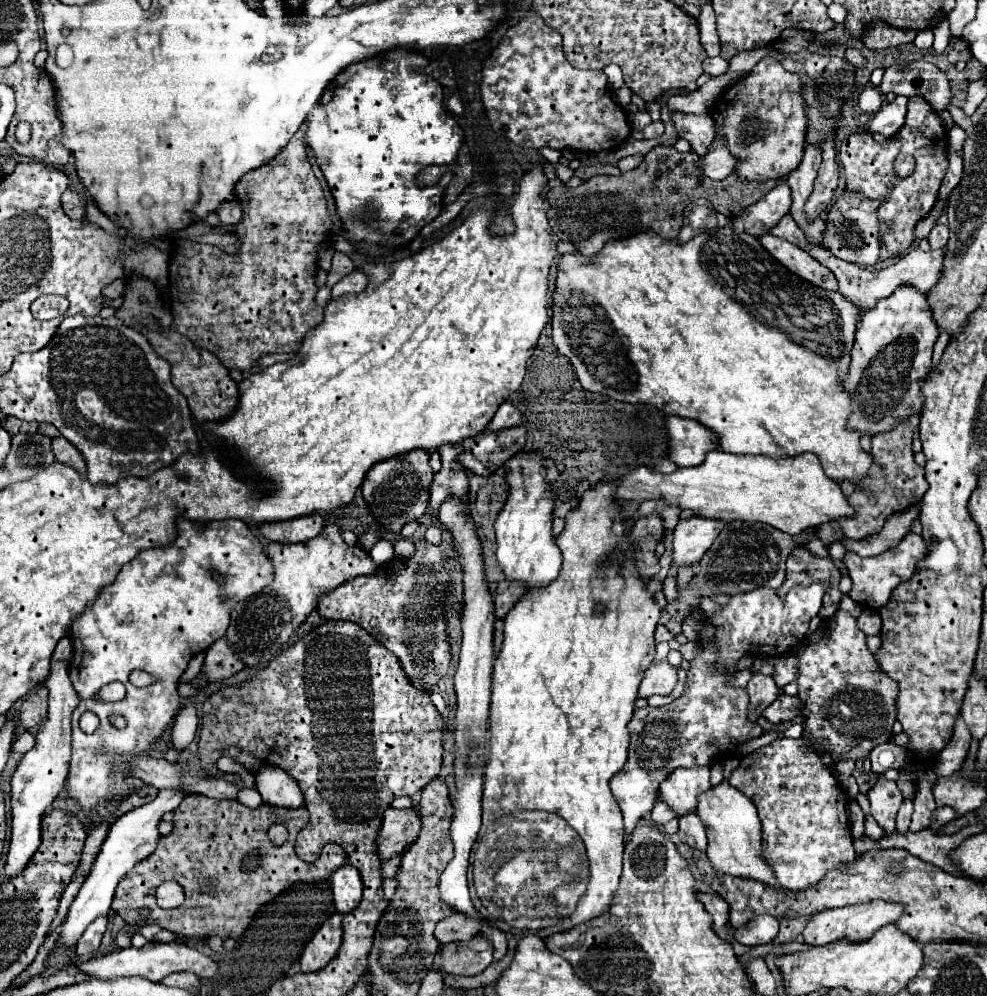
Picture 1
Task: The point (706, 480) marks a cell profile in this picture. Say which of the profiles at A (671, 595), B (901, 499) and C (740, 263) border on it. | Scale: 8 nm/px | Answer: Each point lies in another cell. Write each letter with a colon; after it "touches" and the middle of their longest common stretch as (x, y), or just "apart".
A: apart
B: touches (850, 507)
C: touches (784, 456)

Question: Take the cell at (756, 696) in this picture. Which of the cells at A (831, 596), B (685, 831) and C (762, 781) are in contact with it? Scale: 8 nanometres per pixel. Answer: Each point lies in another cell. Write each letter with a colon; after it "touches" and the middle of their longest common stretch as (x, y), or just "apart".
A: apart
B: apart
C: apart

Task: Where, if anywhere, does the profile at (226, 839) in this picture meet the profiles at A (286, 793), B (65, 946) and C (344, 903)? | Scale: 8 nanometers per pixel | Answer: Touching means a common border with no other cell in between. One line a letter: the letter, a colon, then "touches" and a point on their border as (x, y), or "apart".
A: touches (283, 807)
B: touches (131, 869)
C: touches (338, 868)

